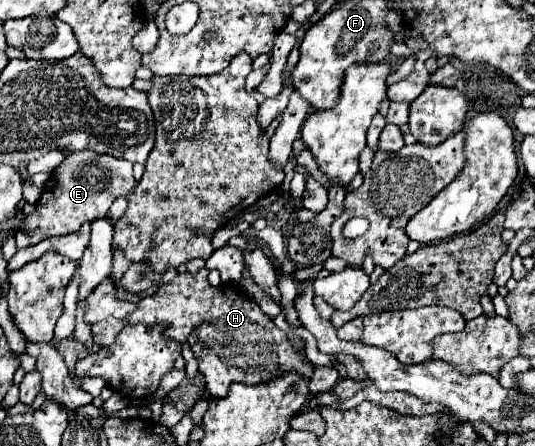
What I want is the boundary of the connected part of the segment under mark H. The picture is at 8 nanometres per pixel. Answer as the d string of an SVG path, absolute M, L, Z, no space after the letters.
M207 268L199 270L197 274L177 274L171 282L163 284L157 294L141 298L139 310L131 314L127 322L105 318L103 322L93 324L93 342L99 346L111 346L111 342L115 342L115 334L125 324L169 322L171 326L165 330L165 334L193 346L199 360L199 372L205 376L207 390L213 398L227 396L233 382L253 386L277 380L287 372L297 372L309 380L313 366L305 360L303 352L297 352L287 334L281 332L251 298L241 294L237 286L213 288L207 280L207 274Z

